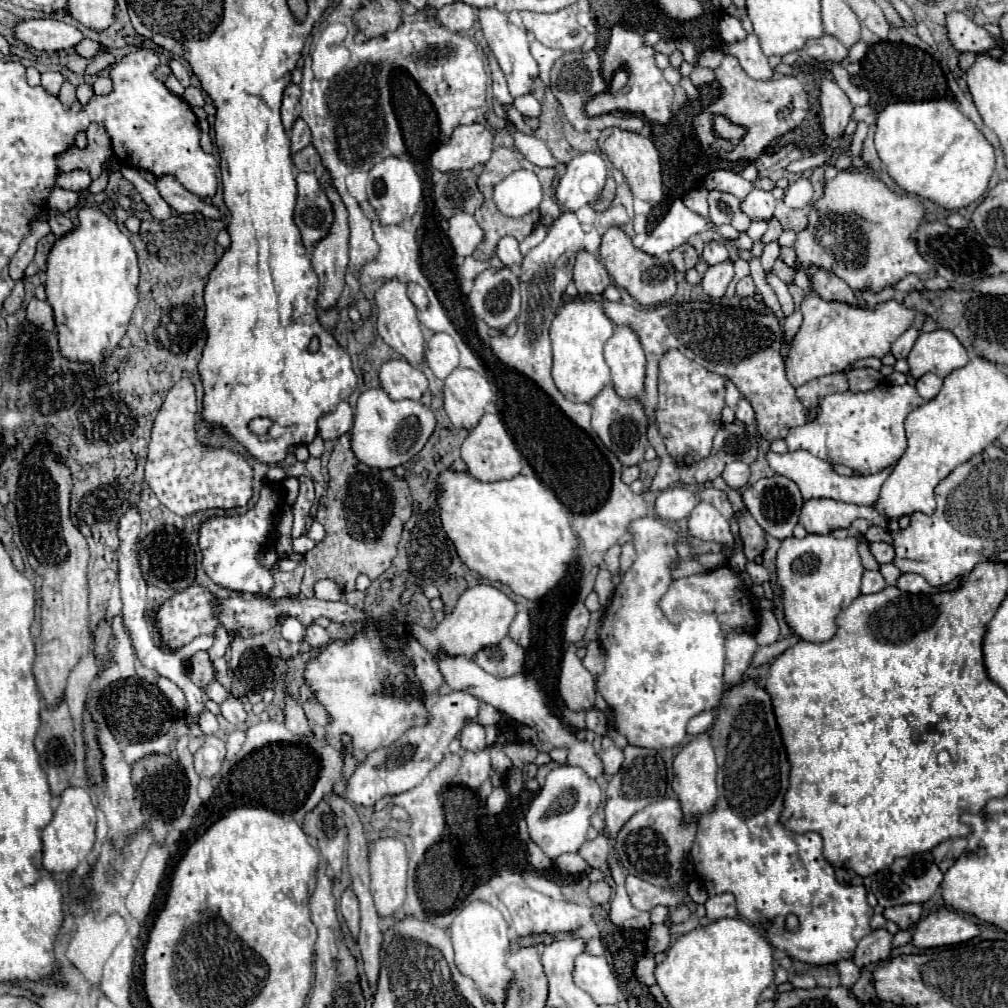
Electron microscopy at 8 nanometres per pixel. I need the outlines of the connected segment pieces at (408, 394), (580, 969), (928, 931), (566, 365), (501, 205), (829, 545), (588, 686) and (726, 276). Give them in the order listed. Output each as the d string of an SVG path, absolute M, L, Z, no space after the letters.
M389 360L379 370L381 388L391 400L419 400L427 392L427 378L407 360Z
M579 954L575 958L573 982L581 990L585 990L597 1004L617 1004L619 1002L619 986L613 970L609 968L605 956Z
M943 908L919 920L913 930L913 944L917 948L937 948L967 942L977 934L979 926L969 916Z
M575 298L565 304L551 324L553 344L553 380L561 394L571 402L591 402L609 382L609 366L603 358L603 344L613 336L613 322L603 314L601 302L593 298Z
M517 170L495 186L493 200L501 214L519 218L539 208L543 188L533 170Z
M807 534L805 538L785 538L781 542L781 548L777 552L777 578L783 586L783 608L785 608L785 620L791 626L795 634L799 634L803 640L809 642L825 642L827 638L833 638L835 634L835 618L837 614L847 608L859 594L861 594L861 576L863 566L857 552L859 542L863 542L865 536L853 536L853 538L831 538L831 536L817 536Z
M567 650L561 664L559 694L571 710L589 710L595 706L595 684L589 670L581 664L575 650Z
M733 262L715 264L703 276L703 290L711 298L721 298L731 280L733 280Z

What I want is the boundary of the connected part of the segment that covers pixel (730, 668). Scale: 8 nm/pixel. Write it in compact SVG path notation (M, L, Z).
M731 632L725 640L727 648L727 662L723 674L723 686L731 688L741 682L743 672L749 668L749 662L757 650L757 642L753 634L747 632Z

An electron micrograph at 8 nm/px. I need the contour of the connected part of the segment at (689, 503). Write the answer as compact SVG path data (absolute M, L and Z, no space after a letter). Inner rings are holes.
M671 486L657 494L655 500L655 516L661 520L683 520L695 508L697 496L693 488L687 486Z

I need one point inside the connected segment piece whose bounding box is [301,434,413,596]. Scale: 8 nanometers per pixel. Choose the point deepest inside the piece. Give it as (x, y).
(363, 530)

